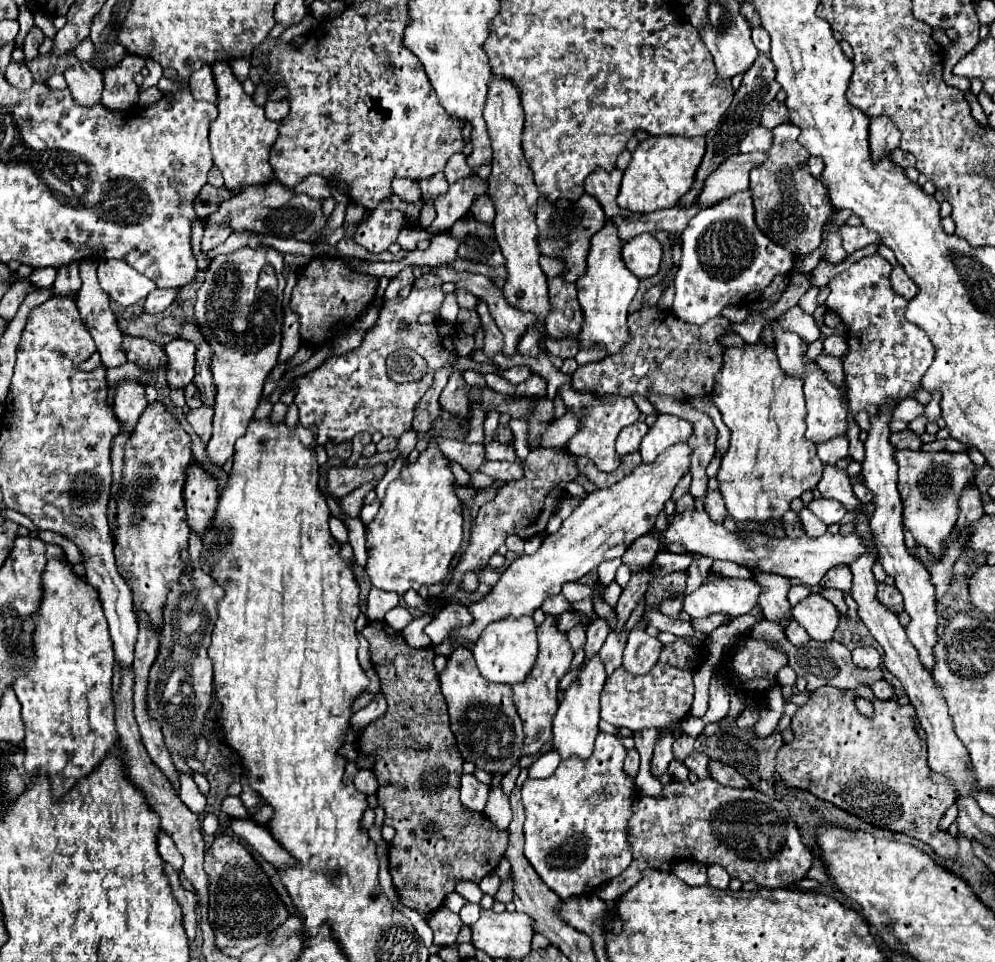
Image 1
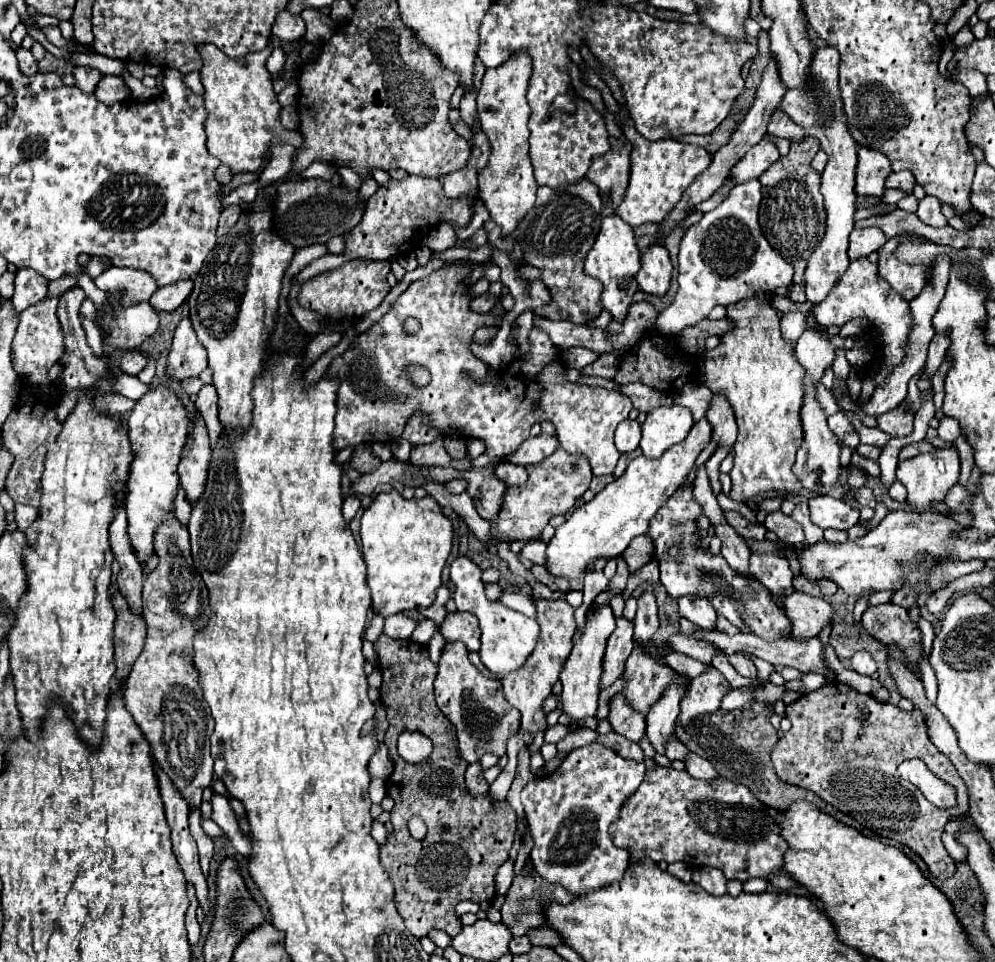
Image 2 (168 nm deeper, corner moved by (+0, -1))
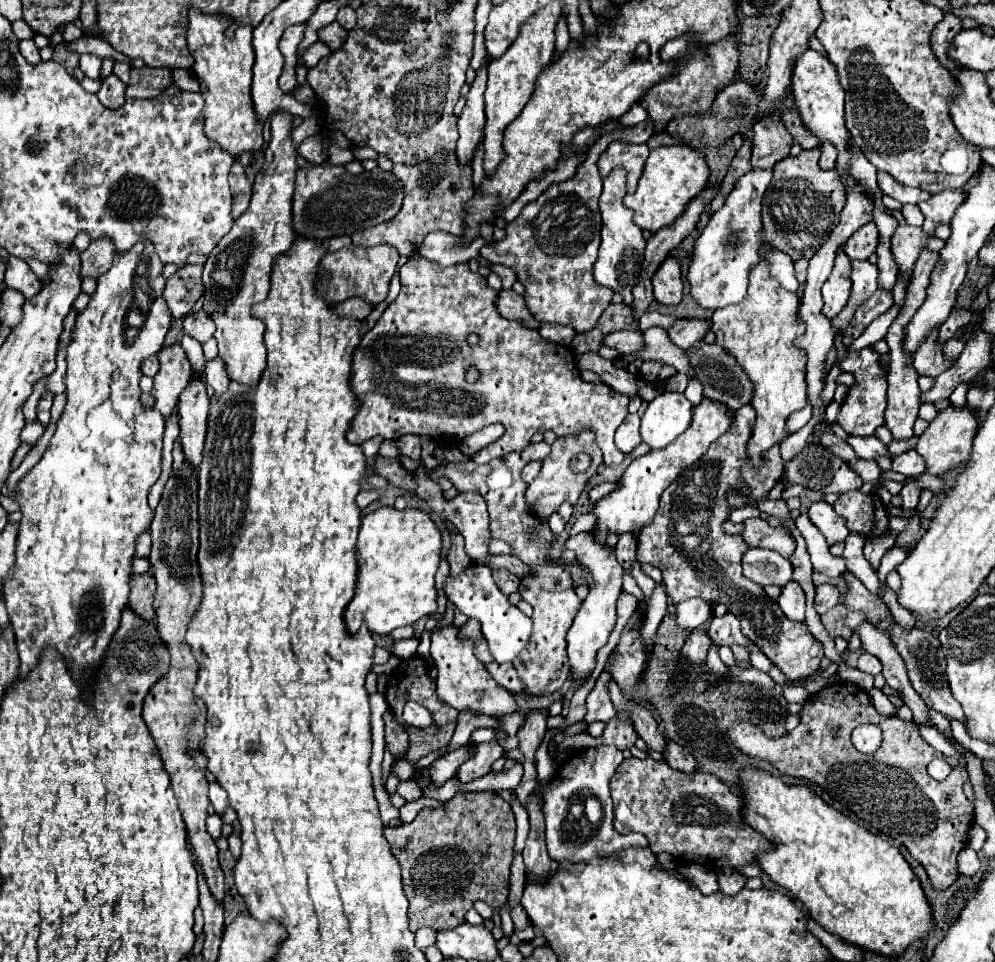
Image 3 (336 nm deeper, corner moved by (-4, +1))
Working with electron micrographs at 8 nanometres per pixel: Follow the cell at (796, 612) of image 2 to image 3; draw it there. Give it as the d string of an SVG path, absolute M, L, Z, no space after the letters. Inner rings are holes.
M791 580L787 586L783 586L783 592L777 598L777 604L781 606L783 614L789 620L805 622L805 592L795 580Z

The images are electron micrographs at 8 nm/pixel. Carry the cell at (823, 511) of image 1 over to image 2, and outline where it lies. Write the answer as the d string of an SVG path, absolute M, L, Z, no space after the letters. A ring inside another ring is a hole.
M811 496L809 498L809 512L811 522L819 528L835 528L835 530L849 530L859 522L859 510L851 508L843 500L831 496Z

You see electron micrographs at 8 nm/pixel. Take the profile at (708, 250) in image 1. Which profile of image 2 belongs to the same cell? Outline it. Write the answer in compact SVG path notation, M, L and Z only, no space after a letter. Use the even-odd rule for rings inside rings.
M757 178L733 186L729 196L711 212L707 212L701 222L693 224L687 234L681 240L679 248L679 290L673 300L673 304L659 314L657 318L657 330L665 336L677 336L683 328L693 326L707 318L707 314L715 306L729 306L735 302L741 302L747 296L753 296L759 290L775 290L779 286L791 286L793 282L793 266L781 258L777 250L769 246L769 242L763 238L761 226L759 226L759 204L761 204L761 184Z

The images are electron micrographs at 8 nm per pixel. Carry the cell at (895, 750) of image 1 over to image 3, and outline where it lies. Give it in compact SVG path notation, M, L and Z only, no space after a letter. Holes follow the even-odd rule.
M849 682L831 684L819 694L809 696L799 718L801 722L793 732L775 740L767 738L753 724L733 724L729 728L729 738L743 754L771 762L787 776L819 784L827 790L825 802L829 806L837 810L839 806L841 810L845 808L843 812L847 816L859 824L865 822L877 836L903 844L911 856L923 864L933 888L949 888L959 876L957 854L967 846L967 830L973 822L973 804L963 794L967 772L957 768L957 762L949 758L953 768L951 774L947 780L935 782L927 774L927 764L933 758L943 758L943 754L923 740L919 726L897 716L879 714L867 692ZM867 722L883 730L881 748L871 756L857 752L851 744L851 732ZM835 726L841 728L839 738L831 734Z

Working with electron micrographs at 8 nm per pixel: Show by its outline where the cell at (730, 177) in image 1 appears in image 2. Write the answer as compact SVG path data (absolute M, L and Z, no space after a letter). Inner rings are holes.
M763 138L757 146L753 146L753 148L741 158L741 162L737 162L737 166L733 166L733 168L735 168L733 172L737 172L737 176L733 176L735 184L747 182L747 180L751 180L751 178L759 178L759 176L761 176L773 162L777 162L779 158L781 158L781 156L779 156L777 146L775 146L771 140Z

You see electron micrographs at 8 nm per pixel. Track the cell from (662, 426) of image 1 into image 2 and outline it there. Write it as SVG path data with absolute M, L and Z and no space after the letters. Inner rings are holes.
M659 406L649 410L641 426L641 450L647 458L659 458L667 448L687 438L693 426L693 416L685 406Z

